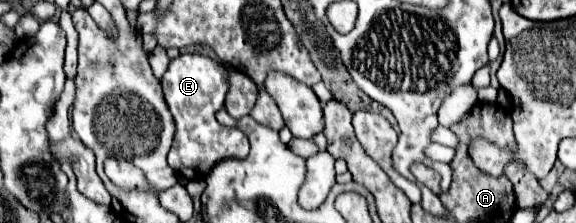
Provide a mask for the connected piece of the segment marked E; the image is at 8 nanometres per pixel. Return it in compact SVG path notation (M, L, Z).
M181 54L171 60L167 72L161 78L165 102L175 118L175 140L169 152L169 166L175 174L195 180L197 176L207 176L211 168L227 158L245 158L249 154L249 142L237 128L221 126L215 120L217 110L223 108L229 90L229 74L225 66L213 62L209 56L201 54Z

